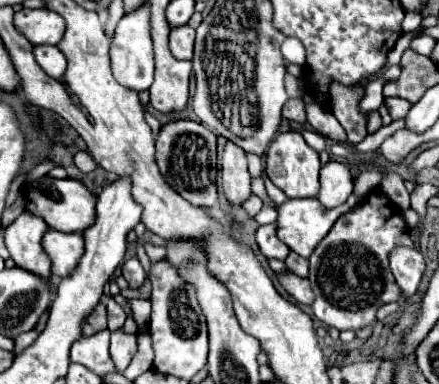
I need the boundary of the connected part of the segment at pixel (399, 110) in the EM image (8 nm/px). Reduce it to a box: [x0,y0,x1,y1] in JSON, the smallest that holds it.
[385,98,411,120]

